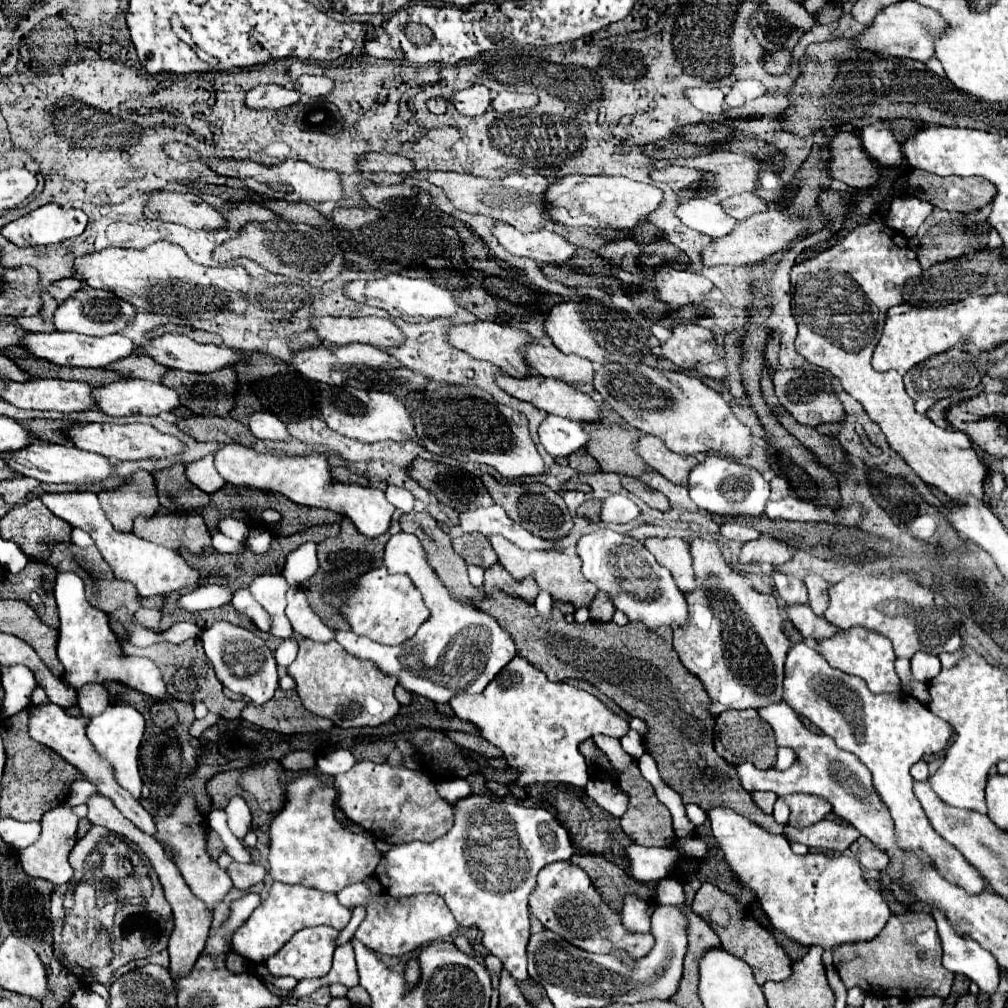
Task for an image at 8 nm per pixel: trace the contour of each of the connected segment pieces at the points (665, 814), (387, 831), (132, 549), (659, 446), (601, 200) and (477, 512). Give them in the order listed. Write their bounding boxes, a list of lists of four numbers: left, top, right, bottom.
[[594,735,674,847],[334,761,454,843],[42,491,198,597],[636,435,700,485],[546,175,664,229],[460,505,556,549]]

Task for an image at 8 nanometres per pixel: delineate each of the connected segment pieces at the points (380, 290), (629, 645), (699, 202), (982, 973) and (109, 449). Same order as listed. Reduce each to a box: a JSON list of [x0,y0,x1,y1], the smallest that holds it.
[[344,275,462,323],[478,591,784,835],[676,199,738,239],[934,915,1000,997],[68,423,186,461]]

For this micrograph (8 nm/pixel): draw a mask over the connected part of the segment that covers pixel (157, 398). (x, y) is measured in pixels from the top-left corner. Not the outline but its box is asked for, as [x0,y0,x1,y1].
[94,379,180,417]

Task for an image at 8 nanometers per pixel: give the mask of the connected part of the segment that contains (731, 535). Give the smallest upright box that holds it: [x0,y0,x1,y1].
[720,523,760,543]

